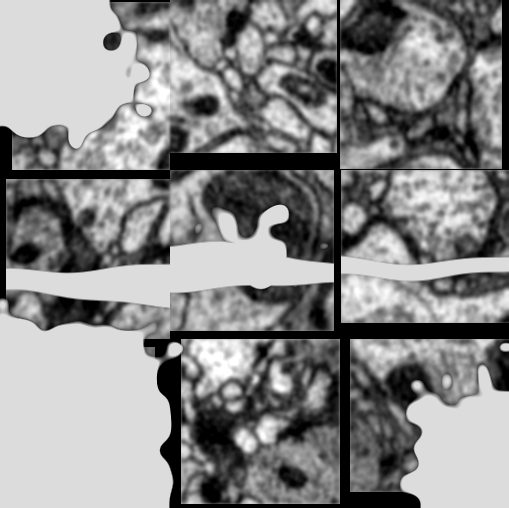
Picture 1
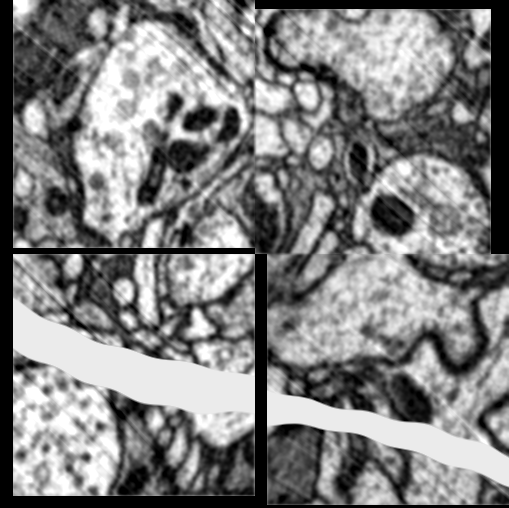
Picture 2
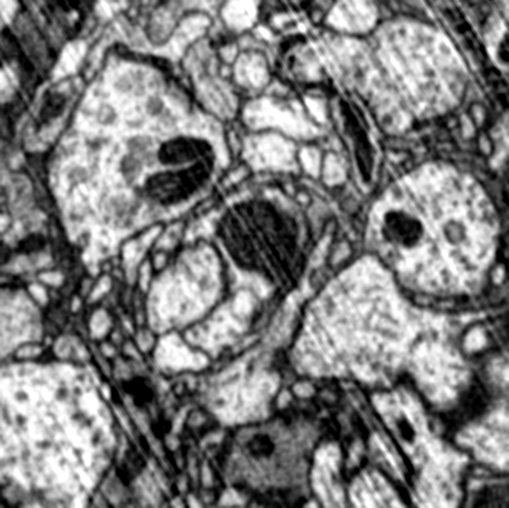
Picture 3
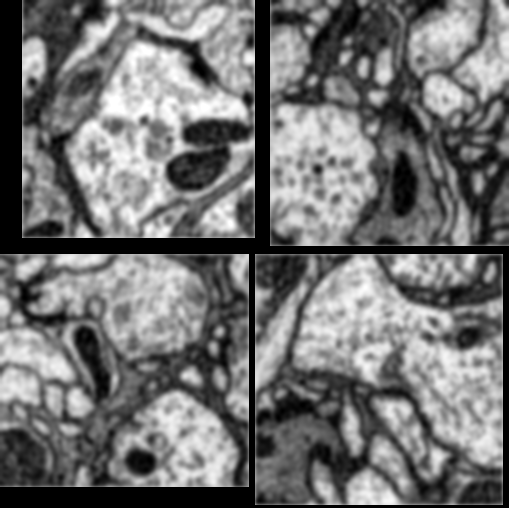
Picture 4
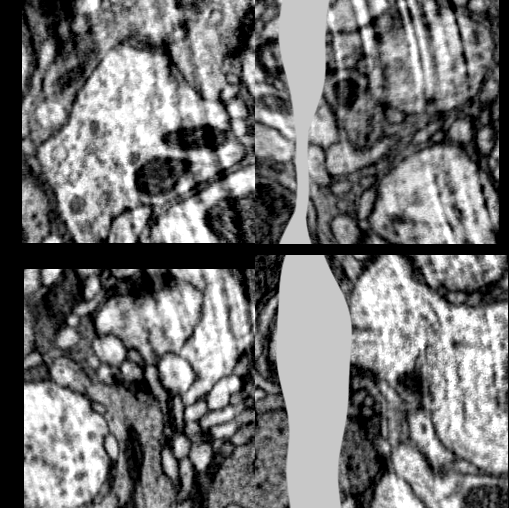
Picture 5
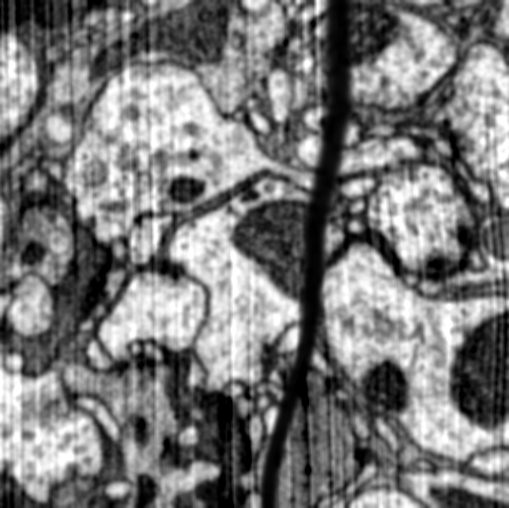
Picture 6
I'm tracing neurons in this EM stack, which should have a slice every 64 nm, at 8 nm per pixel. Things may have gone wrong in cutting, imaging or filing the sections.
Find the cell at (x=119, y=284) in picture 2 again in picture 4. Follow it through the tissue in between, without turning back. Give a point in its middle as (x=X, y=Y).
(x=364, y=63)

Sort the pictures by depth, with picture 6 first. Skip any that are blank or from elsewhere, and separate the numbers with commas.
6, 1, 5, 4, 3, 2

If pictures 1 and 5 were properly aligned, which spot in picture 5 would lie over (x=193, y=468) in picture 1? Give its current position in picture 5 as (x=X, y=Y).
(x=178, y=483)

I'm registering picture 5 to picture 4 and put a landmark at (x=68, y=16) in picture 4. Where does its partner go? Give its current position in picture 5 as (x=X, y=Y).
(x=46, y=22)

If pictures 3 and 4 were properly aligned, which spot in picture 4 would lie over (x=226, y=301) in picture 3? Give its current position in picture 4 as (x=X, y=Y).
(x=495, y=38)

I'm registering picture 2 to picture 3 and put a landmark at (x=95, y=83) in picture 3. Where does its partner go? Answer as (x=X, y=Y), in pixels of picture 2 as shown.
(x=118, y=46)

